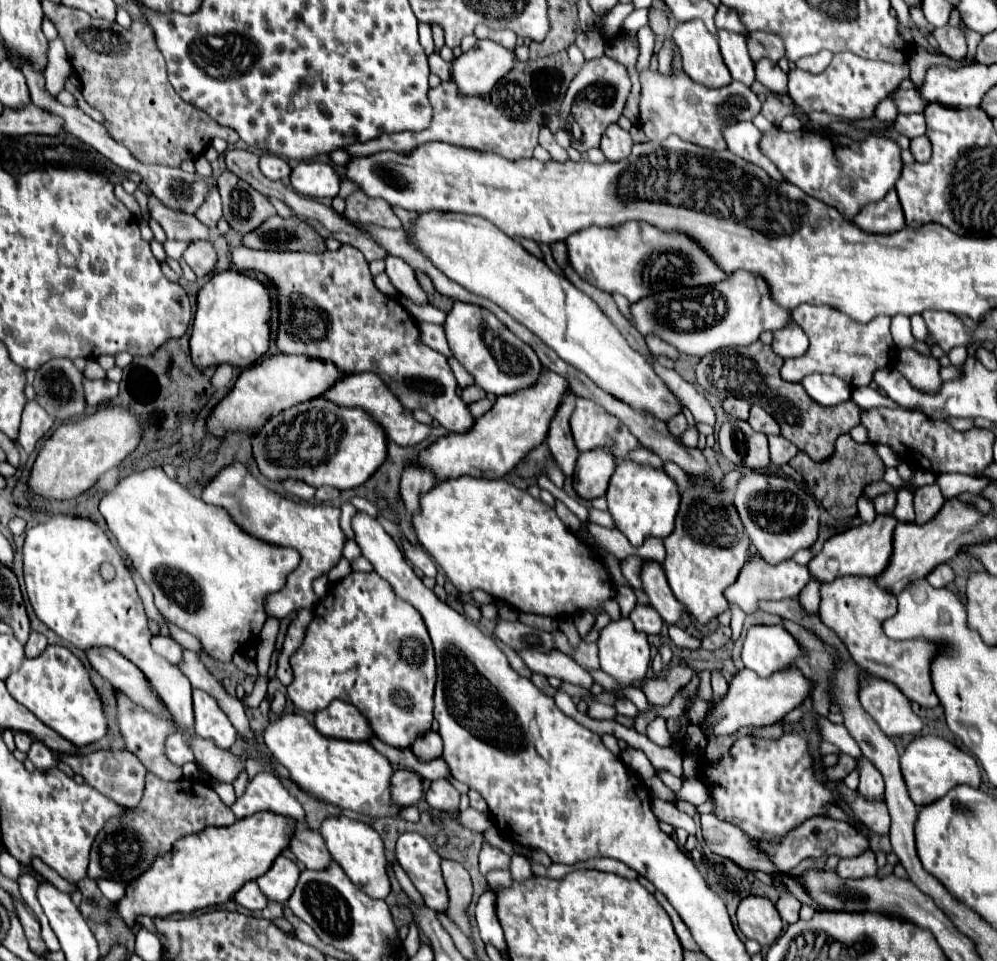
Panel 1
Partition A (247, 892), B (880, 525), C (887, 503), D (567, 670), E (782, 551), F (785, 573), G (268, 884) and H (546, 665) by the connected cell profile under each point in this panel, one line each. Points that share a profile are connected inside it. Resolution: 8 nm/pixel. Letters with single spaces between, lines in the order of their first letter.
A
B
C
D H
E
F
G

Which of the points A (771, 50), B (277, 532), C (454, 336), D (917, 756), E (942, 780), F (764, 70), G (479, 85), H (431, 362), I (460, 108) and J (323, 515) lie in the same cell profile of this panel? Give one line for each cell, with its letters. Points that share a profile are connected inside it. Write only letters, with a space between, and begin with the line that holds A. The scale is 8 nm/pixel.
A
B J
C
D E
F
G
H
I

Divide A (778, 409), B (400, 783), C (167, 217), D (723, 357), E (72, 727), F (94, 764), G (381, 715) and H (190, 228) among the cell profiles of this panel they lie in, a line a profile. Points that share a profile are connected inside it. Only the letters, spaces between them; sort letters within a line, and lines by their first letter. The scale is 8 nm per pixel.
A D
B
C H
E
F
G

